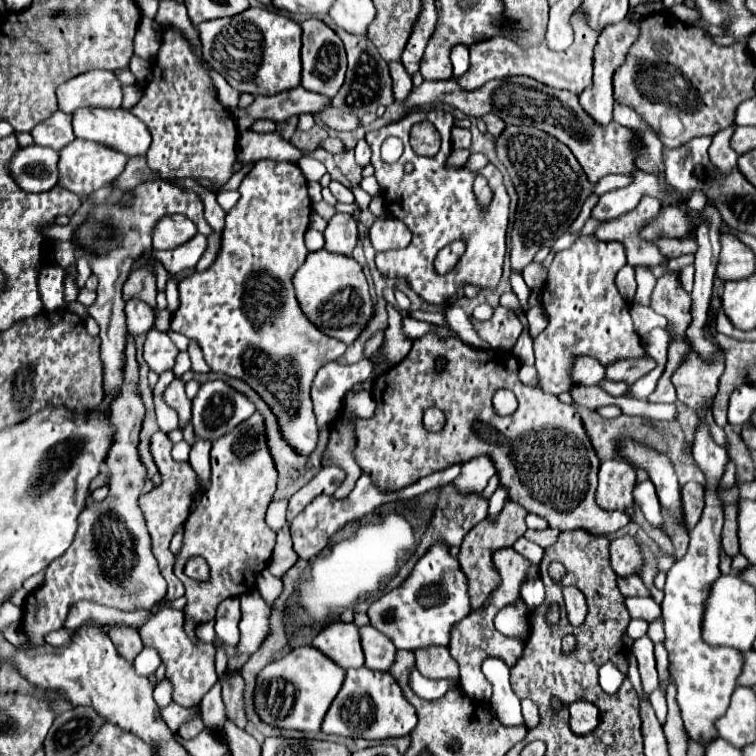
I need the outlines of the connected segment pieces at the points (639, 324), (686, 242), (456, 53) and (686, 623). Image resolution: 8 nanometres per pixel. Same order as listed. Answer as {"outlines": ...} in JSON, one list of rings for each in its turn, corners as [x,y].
{"outlines":[[[[642,307],[642,309],[632,309],[632,321],[634,321],[634,327],[636,327],[636,333],[640,337],[644,337],[650,329],[654,327],[666,327],[666,319],[660,317],[658,313],[654,313],[652,309],[648,307]]],[[[662,239],[662,241],[656,241],[656,245],[666,257],[680,257],[686,253],[692,253],[692,255],[696,253],[694,239]]],[[[456,45],[452,49],[452,65],[454,65],[454,77],[462,77],[464,71],[468,71],[468,47],[466,45]]],[[[698,419],[698,427],[696,427],[696,433],[694,433],[692,455],[694,455],[694,461],[698,463],[698,467],[706,473],[706,477],[710,481],[706,485],[706,507],[704,507],[700,523],[690,531],[690,545],[688,545],[686,555],[680,561],[676,561],[668,571],[668,579],[666,579],[666,587],[664,587],[666,597],[662,601],[662,617],[664,617],[664,633],[666,633],[664,647],[666,647],[668,659],[670,659],[672,683],[676,685],[676,701],[678,701],[678,707],[680,707],[680,715],[684,719],[684,727],[686,727],[690,739],[710,743],[718,737],[718,731],[716,731],[714,723],[726,713],[726,709],[730,705],[730,697],[732,697],[732,691],[738,685],[736,679],[742,671],[744,659],[742,659],[742,653],[732,649],[732,647],[712,647],[712,645],[704,643],[704,639],[702,639],[702,615],[704,615],[704,603],[708,599],[708,587],[712,587],[712,583],[720,577],[720,569],[718,569],[718,563],[720,563],[720,531],[722,531],[722,521],[724,519],[722,519],[722,501],[718,499],[714,483],[722,477],[724,467],[728,463],[726,449],[714,443],[714,439],[710,435],[710,427],[702,419]]]]}

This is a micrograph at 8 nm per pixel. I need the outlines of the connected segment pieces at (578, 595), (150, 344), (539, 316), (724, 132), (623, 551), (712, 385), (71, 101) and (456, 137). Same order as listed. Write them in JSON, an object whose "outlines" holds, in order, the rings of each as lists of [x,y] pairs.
{"outlines":[[[[566,587],[564,589],[564,601],[566,601],[568,619],[572,623],[582,623],[586,619],[586,613],[588,613],[584,593],[580,589],[576,589],[576,587]]],[[[152,329],[146,335],[144,359],[146,359],[146,363],[152,371],[156,371],[156,373],[170,371],[174,367],[176,355],[178,355],[178,349],[166,333],[160,333],[160,331]]],[[[534,305],[528,315],[528,327],[530,327],[530,333],[540,333],[544,327],[546,327],[546,315],[544,315],[544,309],[542,305]]],[[[736,123],[728,125],[726,129],[720,129],[712,137],[712,145],[710,145],[710,161],[724,173],[732,171],[732,167],[736,167],[736,161],[738,161],[738,153],[732,151],[730,147],[730,137],[734,129],[736,129]]],[[[624,535],[624,537],[614,539],[610,545],[610,553],[612,553],[612,569],[620,577],[640,575],[644,567],[644,555],[640,551],[636,537]]],[[[718,347],[716,361],[708,363],[700,361],[700,357],[692,351],[684,365],[676,369],[672,375],[672,383],[676,387],[678,399],[692,407],[696,413],[700,413],[700,405],[704,405],[704,399],[714,399],[718,391],[718,379],[725,368],[724,352]]],[[[96,69],[82,73],[56,89],[58,109],[74,113],[80,107],[120,107],[122,83],[112,71]]],[[[453,127],[451,141],[453,149],[469,149],[472,143],[472,135],[468,129]]]]}

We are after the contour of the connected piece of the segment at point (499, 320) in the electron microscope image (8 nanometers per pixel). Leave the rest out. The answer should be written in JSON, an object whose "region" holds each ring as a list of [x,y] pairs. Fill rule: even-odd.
{"region":[[[496,307],[494,315],[484,323],[474,323],[478,335],[490,343],[492,349],[510,351],[522,333],[522,323],[512,309]]]}

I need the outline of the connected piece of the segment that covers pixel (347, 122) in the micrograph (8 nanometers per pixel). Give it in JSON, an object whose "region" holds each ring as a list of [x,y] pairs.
{"region":[[[328,107],[324,111],[318,113],[318,117],[326,123],[326,127],[330,129],[336,129],[336,131],[352,131],[358,127],[358,117],[353,113],[344,113],[334,109],[334,107]]]}

